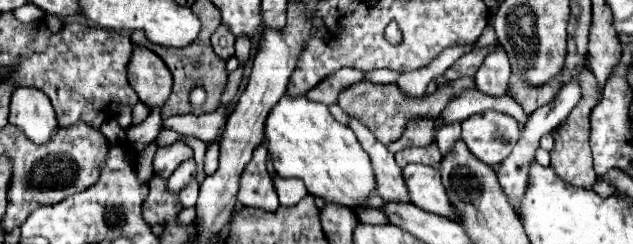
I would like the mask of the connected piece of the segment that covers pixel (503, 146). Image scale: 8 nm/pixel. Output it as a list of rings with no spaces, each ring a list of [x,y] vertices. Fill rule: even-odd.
[[[486,110],[462,122],[462,140],[476,158],[488,166],[500,164],[520,138],[518,122],[502,112]]]

